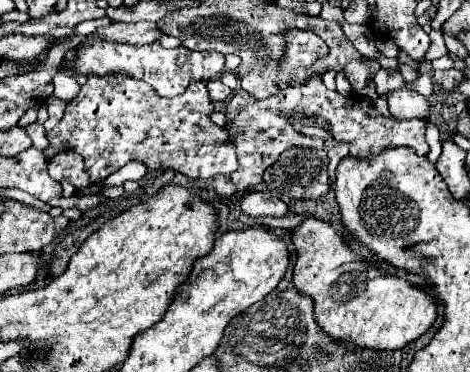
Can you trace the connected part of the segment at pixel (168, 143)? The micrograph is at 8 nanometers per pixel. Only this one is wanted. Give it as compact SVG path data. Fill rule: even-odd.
M105 74L105 76L89 76L87 84L81 86L81 92L75 100L67 104L65 116L61 122L47 132L49 148L45 150L47 158L53 158L61 150L73 150L79 152L85 158L85 168L89 172L91 182L101 182L109 174L117 172L121 166L125 166L131 160L143 162L149 170L155 168L171 168L175 172L181 172L189 178L215 178L219 174L231 174L237 170L237 156L235 146L229 142L227 132L219 126L215 126L209 120L209 112L213 112L213 104L209 98L209 92L203 82L193 82L185 92L177 98L161 98L149 84L133 80L125 74Z

